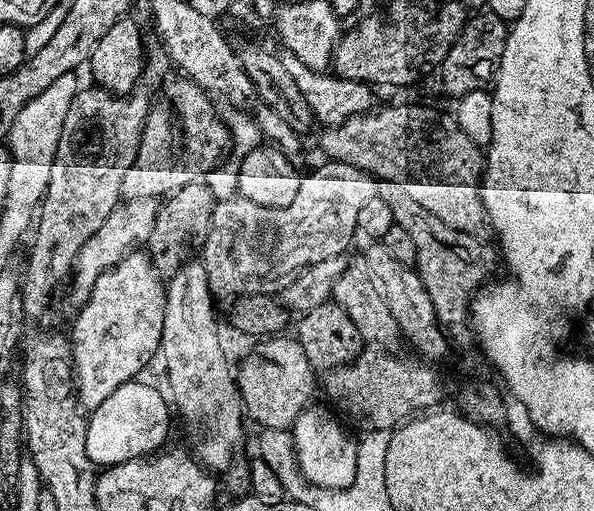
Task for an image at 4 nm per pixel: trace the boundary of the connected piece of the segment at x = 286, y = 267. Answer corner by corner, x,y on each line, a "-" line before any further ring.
327,159
322,163
324,165
320,169
313,170
308,177
300,180
293,203
282,209
258,205
245,195
227,195
216,200
211,226
201,242
201,260
207,269
209,287
216,298
234,299
246,297
248,293
282,294
283,289
313,263
348,252
347,244
357,233
357,211
361,211
366,201
377,196
377,181
370,173
364,173
344,161

